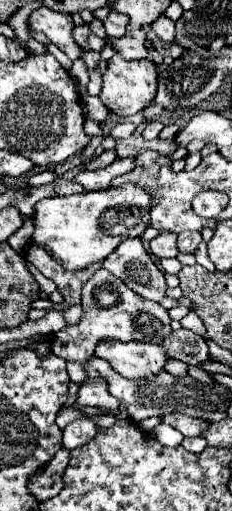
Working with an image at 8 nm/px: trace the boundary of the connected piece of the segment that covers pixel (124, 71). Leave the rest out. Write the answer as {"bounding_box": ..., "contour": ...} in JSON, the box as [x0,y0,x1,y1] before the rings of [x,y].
{"bounding_box":[99,55,159,115],"contour":[[[113,55],[109,59],[107,71],[103,73],[103,91],[99,99],[109,111],[117,115],[135,115],[153,101],[155,91],[157,91],[157,77],[159,77],[157,65],[153,63],[153,59],[129,61],[129,59],[123,59],[121,55]]]}

